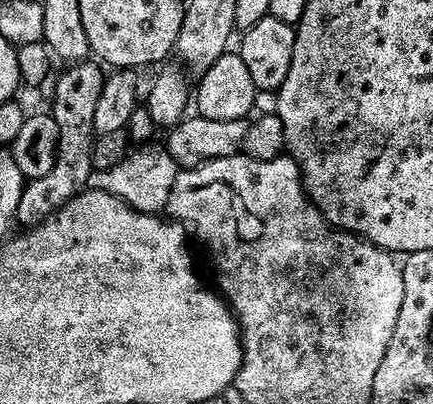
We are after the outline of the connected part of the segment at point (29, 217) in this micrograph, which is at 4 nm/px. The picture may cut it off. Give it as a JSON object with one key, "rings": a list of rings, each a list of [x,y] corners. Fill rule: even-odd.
{"rings":[[[75,61],[64,67],[67,68],[59,76],[54,76],[55,88],[51,91],[49,107],[50,115],[57,122],[57,157],[53,169],[45,178],[35,178],[24,186],[16,215],[16,222],[19,225],[23,224],[23,227],[32,227],[43,222],[69,200],[86,190],[94,171],[97,136],[93,129],[93,113],[97,109],[97,97],[101,97],[105,71],[95,61]]]}

